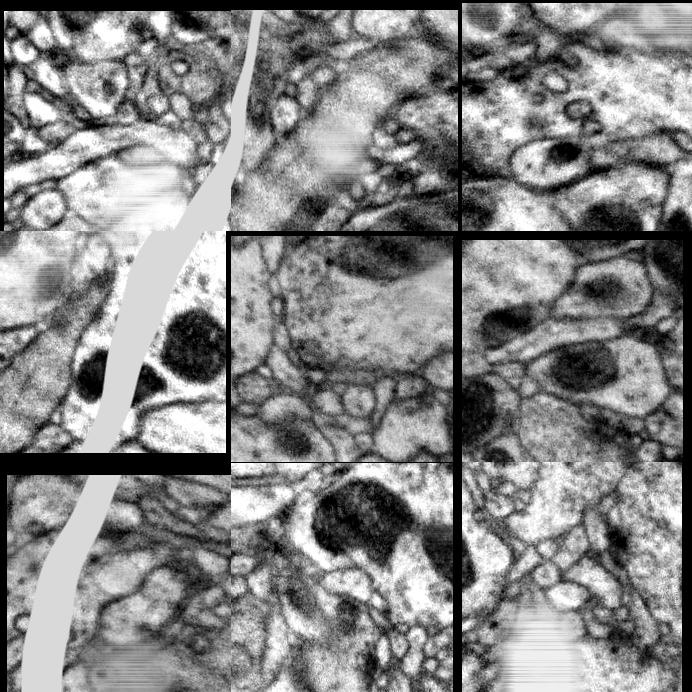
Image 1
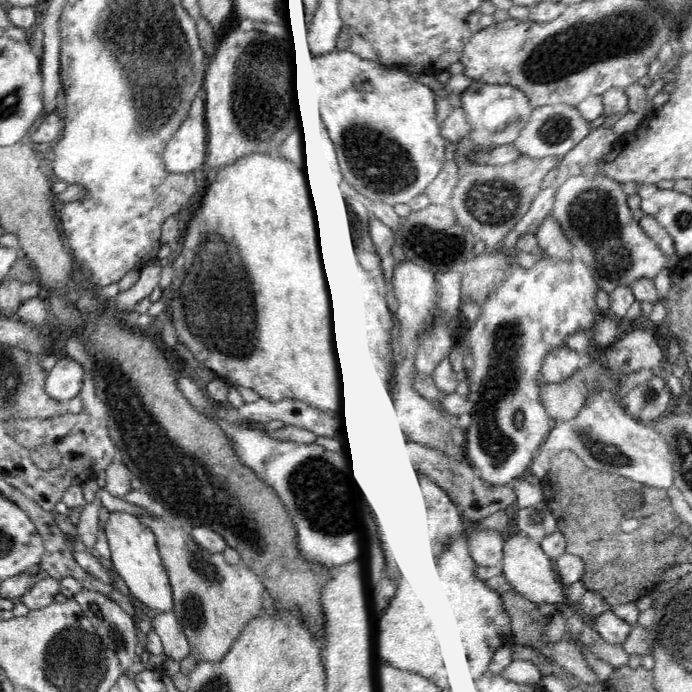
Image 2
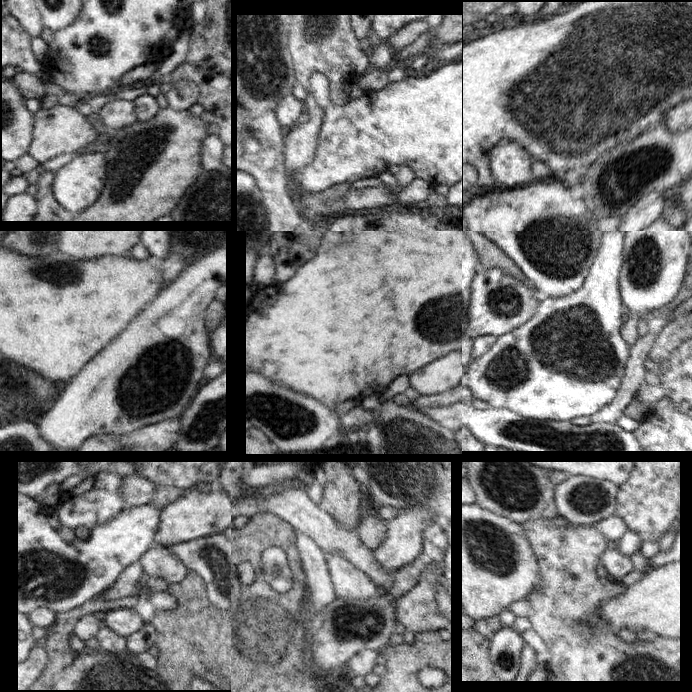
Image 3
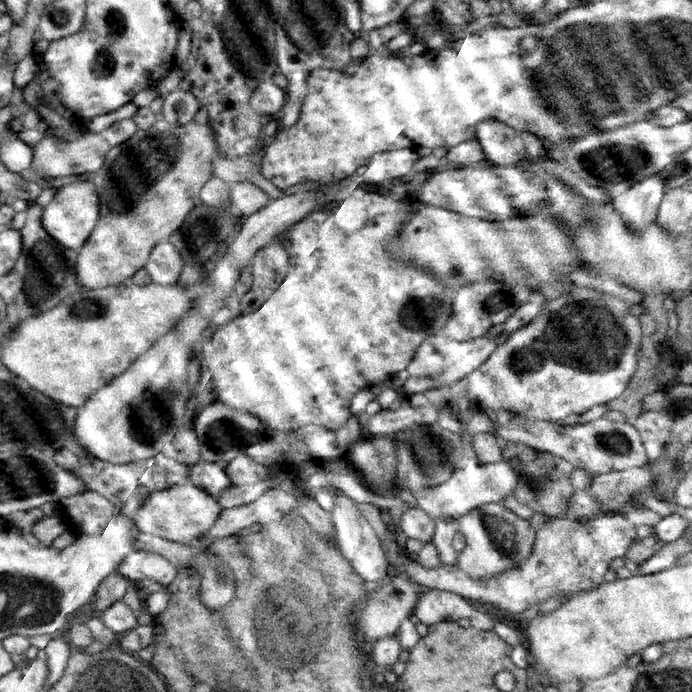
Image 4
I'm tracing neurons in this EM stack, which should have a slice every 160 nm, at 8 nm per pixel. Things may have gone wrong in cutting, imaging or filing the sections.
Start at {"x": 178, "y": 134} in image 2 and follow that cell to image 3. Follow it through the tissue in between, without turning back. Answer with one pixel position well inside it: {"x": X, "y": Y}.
{"x": 509, "y": 165}

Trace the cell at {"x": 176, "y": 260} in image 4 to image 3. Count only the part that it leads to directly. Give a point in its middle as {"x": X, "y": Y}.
{"x": 156, "y": 237}

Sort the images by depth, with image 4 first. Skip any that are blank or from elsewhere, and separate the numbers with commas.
4, 3, 2, 1

